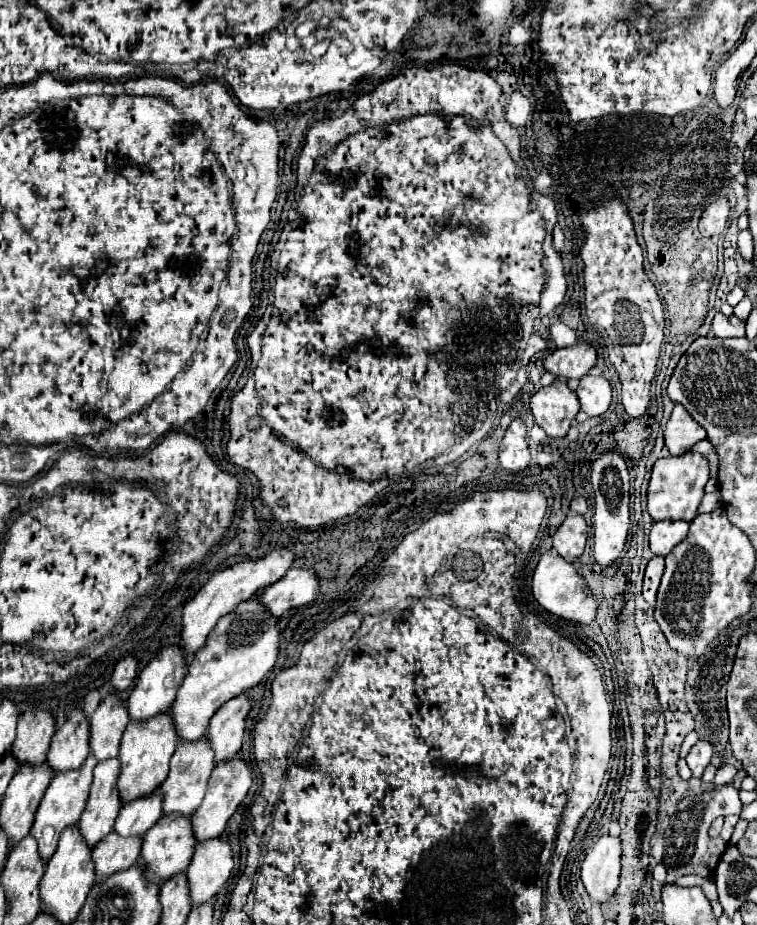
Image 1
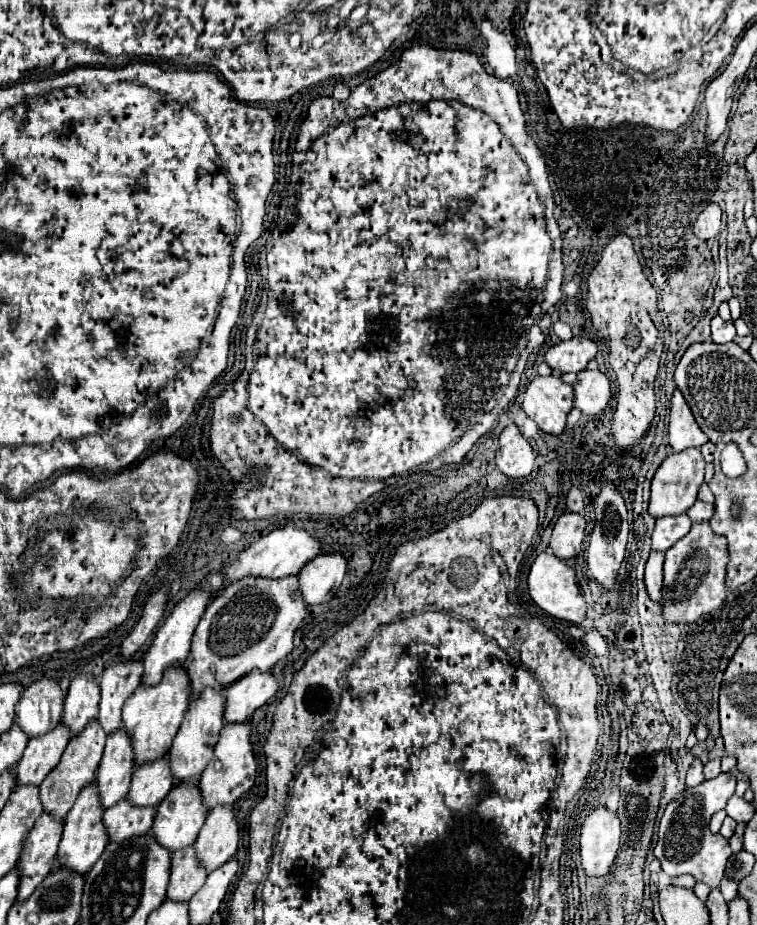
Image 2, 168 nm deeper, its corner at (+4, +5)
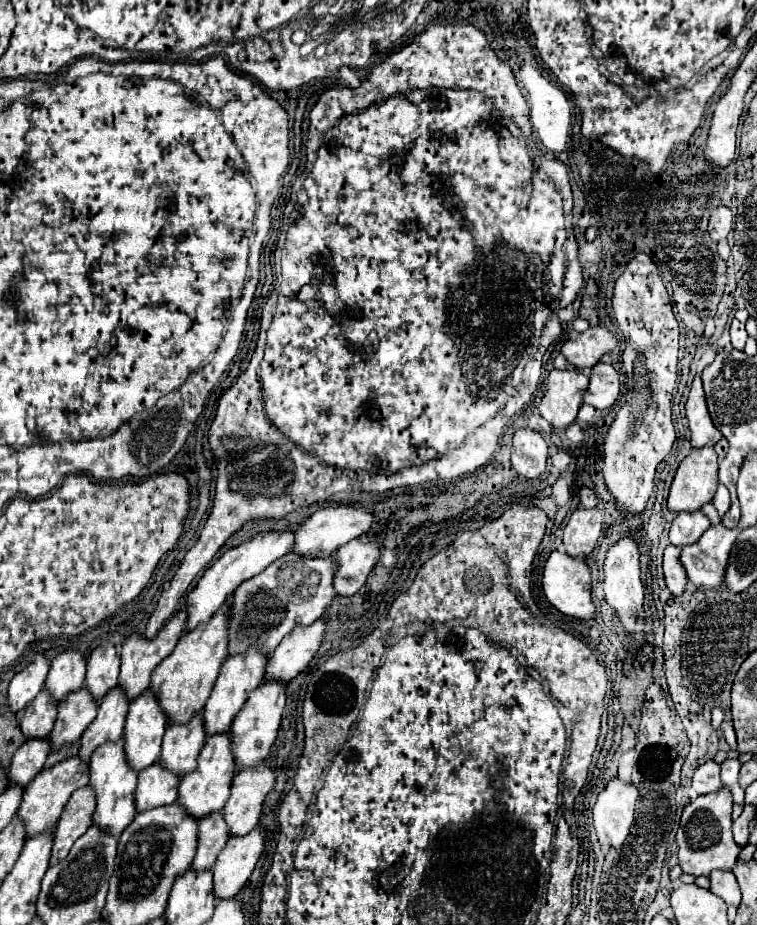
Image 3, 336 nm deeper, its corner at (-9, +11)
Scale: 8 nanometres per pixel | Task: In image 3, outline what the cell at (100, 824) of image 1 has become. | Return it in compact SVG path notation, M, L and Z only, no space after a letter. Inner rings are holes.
M149 690L129 704L123 740L125 758L131 770L141 772L159 758L165 728L167 718Z

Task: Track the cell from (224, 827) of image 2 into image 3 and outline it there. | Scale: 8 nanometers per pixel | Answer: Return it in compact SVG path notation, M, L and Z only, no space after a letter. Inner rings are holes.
M263 762L259 768L245 768L235 774L231 796L223 808L231 836L245 836L259 824L263 800L273 788L273 782L275 772L271 762Z

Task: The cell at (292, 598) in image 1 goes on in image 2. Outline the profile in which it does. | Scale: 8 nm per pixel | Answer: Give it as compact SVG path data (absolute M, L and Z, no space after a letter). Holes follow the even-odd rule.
M338 552L320 554L300 570L300 590L306 604L320 604L334 598L346 574L346 558Z

